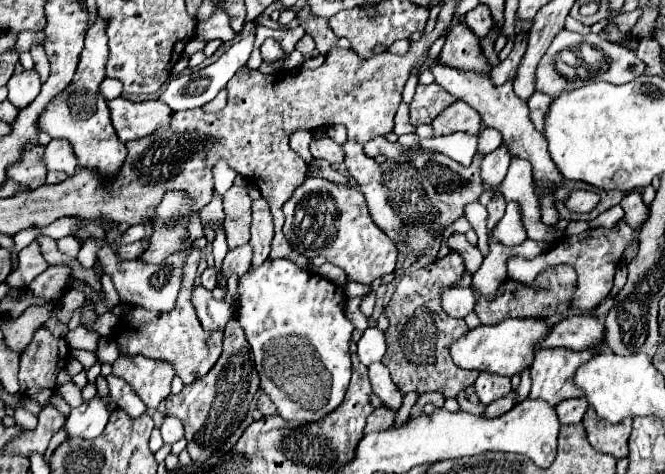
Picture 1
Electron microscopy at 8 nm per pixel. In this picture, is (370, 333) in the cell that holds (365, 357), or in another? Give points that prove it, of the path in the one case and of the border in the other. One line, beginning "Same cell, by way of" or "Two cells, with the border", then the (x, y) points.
Same cell, by way of (372, 346)

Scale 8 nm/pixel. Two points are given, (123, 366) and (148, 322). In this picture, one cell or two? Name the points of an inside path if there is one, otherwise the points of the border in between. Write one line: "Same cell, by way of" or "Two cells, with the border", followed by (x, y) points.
Two cells, with the border (121, 354), (143, 355), (158, 361), (165, 361), (173, 367), (176, 375)

